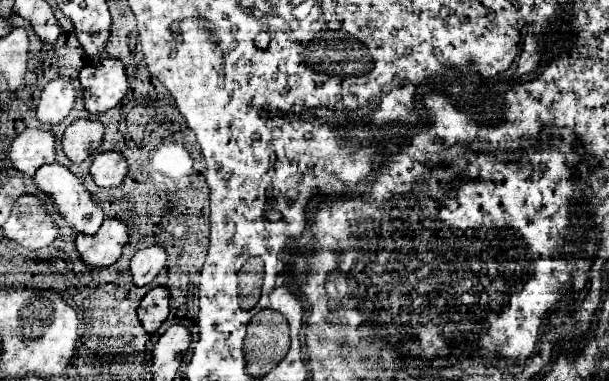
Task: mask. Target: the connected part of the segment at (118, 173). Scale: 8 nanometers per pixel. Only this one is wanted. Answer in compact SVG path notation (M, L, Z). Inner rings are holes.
M103 151L97 153L91 165L91 175L99 187L117 187L123 183L125 175L129 171L129 165L125 157L117 151Z

